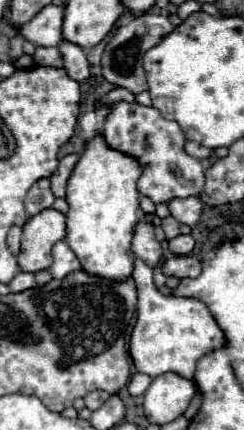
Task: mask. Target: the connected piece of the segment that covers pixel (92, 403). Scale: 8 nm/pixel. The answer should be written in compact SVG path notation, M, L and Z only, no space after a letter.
M94 390L92 394L88 394L88 396L84 398L84 400L86 400L86 408L88 408L88 410L96 410L96 408L100 408L108 398L110 398L108 392L104 392L104 390Z

